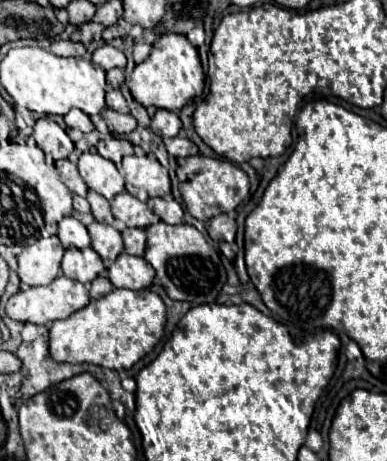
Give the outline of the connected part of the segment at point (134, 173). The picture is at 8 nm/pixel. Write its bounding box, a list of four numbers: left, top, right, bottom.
[122,156,170,200]

